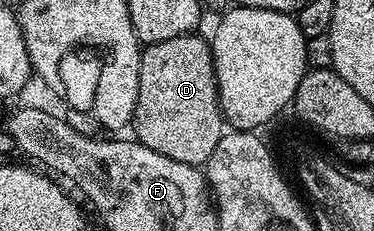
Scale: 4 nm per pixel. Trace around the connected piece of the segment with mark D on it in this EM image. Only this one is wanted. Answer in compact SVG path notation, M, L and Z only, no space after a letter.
M186 33L161 43L146 46L139 54L137 75L137 105L133 118L134 140L141 142L157 155L169 155L177 163L189 163L196 167L206 166L213 147L217 147L225 132L223 113L219 110L219 96L215 86L215 68L211 46L195 33Z

